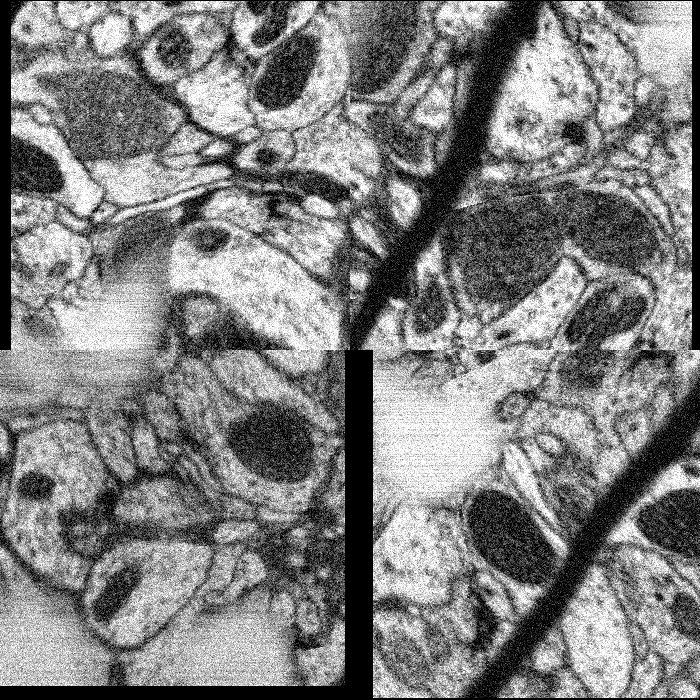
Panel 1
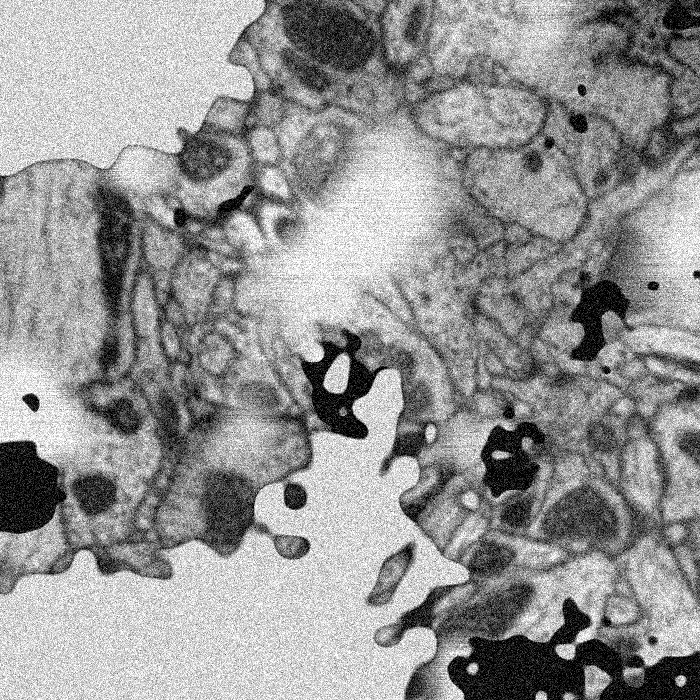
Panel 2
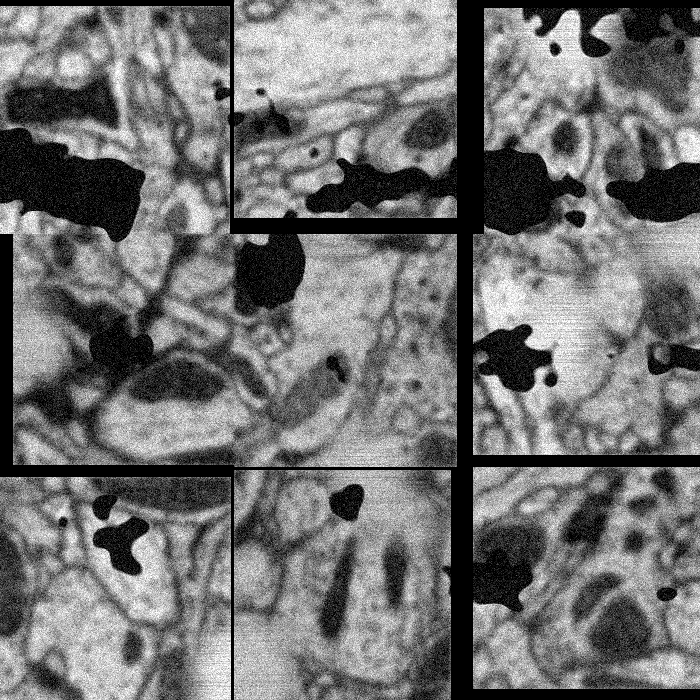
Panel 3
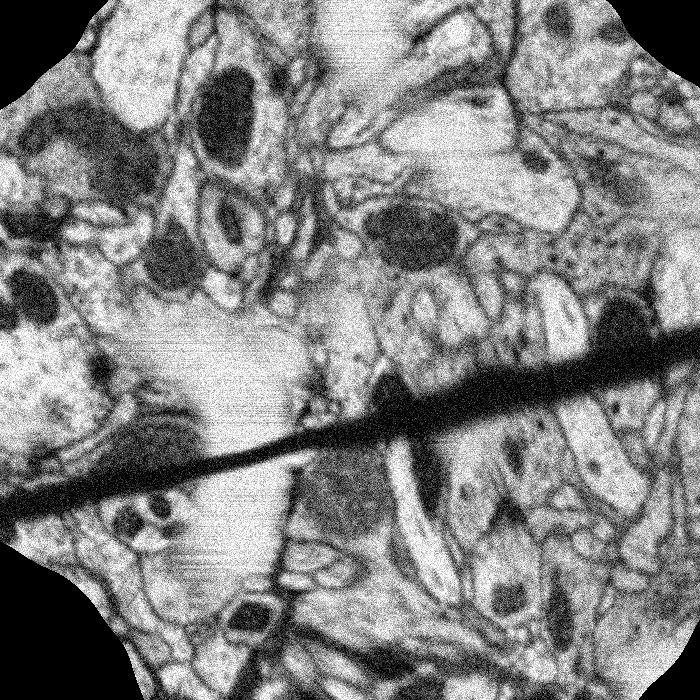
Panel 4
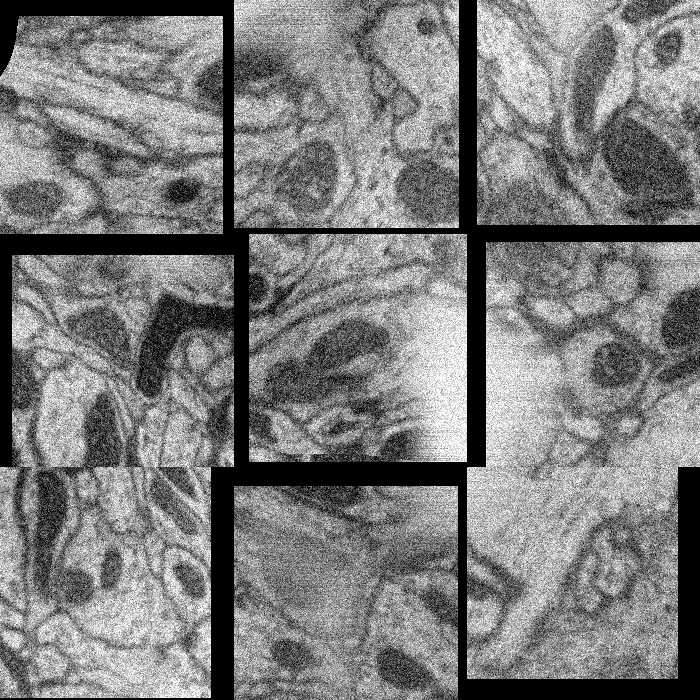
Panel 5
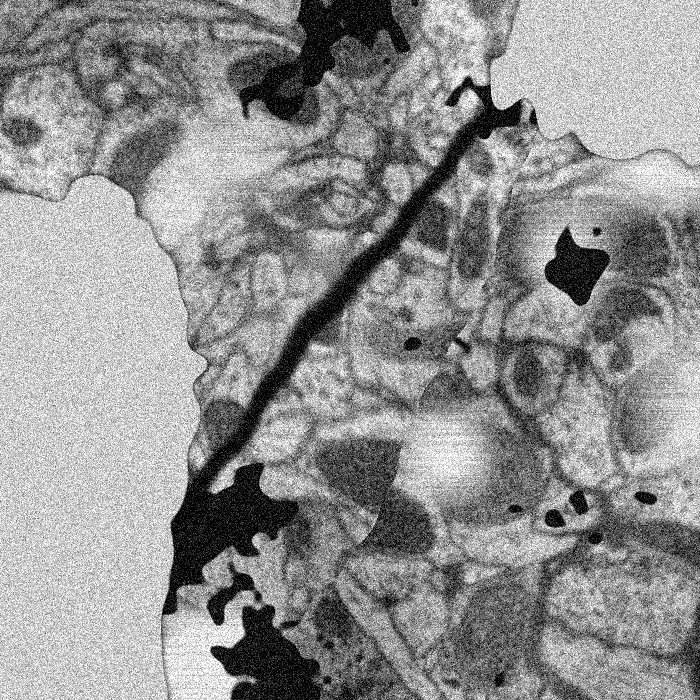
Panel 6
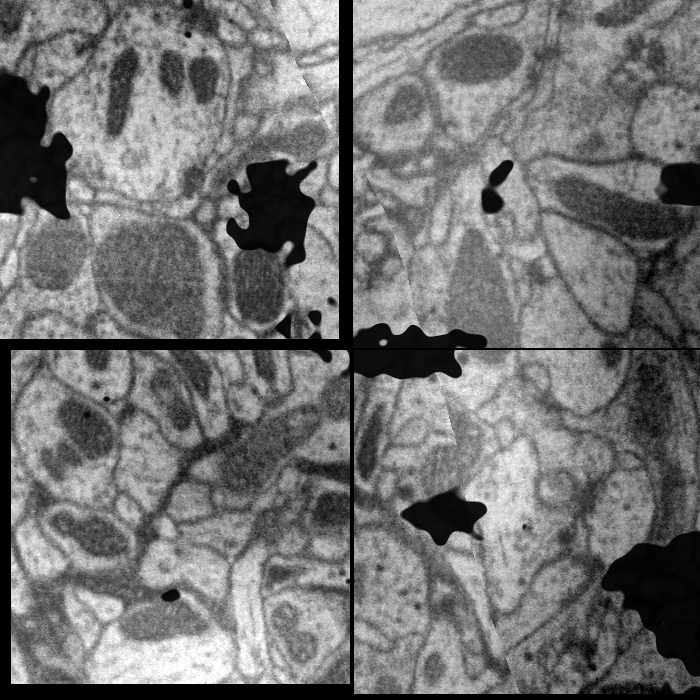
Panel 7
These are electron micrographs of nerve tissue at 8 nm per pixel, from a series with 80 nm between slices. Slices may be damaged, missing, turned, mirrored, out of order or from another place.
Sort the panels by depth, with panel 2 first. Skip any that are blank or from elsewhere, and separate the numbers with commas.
2, 5, 3, 7, 4, 1, 6

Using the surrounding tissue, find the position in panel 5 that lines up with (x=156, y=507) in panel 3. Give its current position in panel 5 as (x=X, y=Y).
(x=572, y=93)

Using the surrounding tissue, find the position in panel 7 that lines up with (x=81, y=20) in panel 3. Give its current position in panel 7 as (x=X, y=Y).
(x=343, y=492)

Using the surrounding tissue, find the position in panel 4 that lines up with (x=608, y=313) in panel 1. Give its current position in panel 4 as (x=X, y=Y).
(x=126, y=509)

